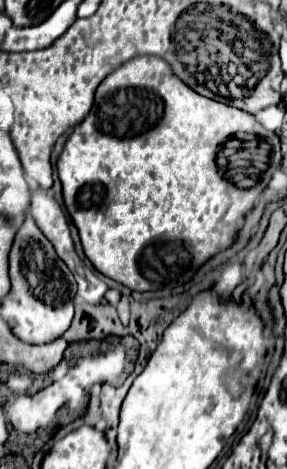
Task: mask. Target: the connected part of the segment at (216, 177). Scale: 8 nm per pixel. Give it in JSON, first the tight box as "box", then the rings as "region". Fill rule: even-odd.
{"box":[57,56,265,292],"region":[[[137,56],[125,64],[121,64],[117,70],[113,70],[95,90],[95,102],[93,102],[93,108],[89,110],[89,114],[73,128],[71,136],[67,138],[65,142],[65,148],[61,152],[61,156],[57,158],[57,172],[59,172],[59,180],[63,184],[63,200],[65,200],[65,208],[73,220],[73,224],[77,226],[79,230],[79,236],[81,236],[81,244],[83,244],[83,252],[85,256],[91,260],[91,264],[101,272],[105,274],[107,278],[111,280],[117,280],[119,284],[131,288],[131,290],[139,290],[139,292],[145,292],[145,290],[161,290],[161,288],[167,288],[167,286],[181,286],[185,282],[191,280],[191,276],[195,274],[195,270],[205,262],[209,260],[211,256],[215,256],[217,252],[225,250],[227,246],[233,244],[235,236],[237,236],[237,230],[239,226],[243,224],[243,216],[253,208],[257,196],[263,192],[261,188],[261,182],[259,178],[255,180],[257,184],[251,186],[251,190],[247,188],[239,188],[235,182],[231,182],[231,176],[227,174],[227,170],[221,170],[215,162],[221,152],[221,144],[237,134],[237,132],[251,132],[251,134],[257,134],[261,138],[265,138],[265,128],[247,112],[241,112],[233,106],[227,106],[227,104],[221,104],[221,102],[215,102],[215,100],[209,100],[209,98],[203,98],[201,94],[193,92],[185,82],[181,82],[171,66],[159,58],[159,56]]]}

